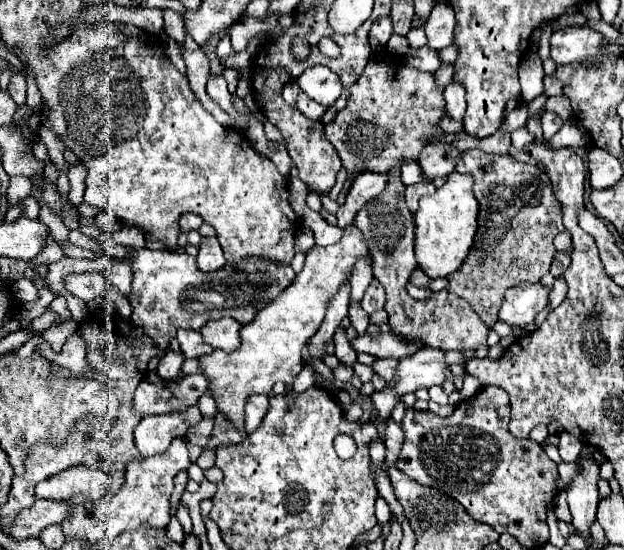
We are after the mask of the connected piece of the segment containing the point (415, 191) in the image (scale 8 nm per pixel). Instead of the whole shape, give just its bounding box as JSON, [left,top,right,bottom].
[405,181,435,213]

